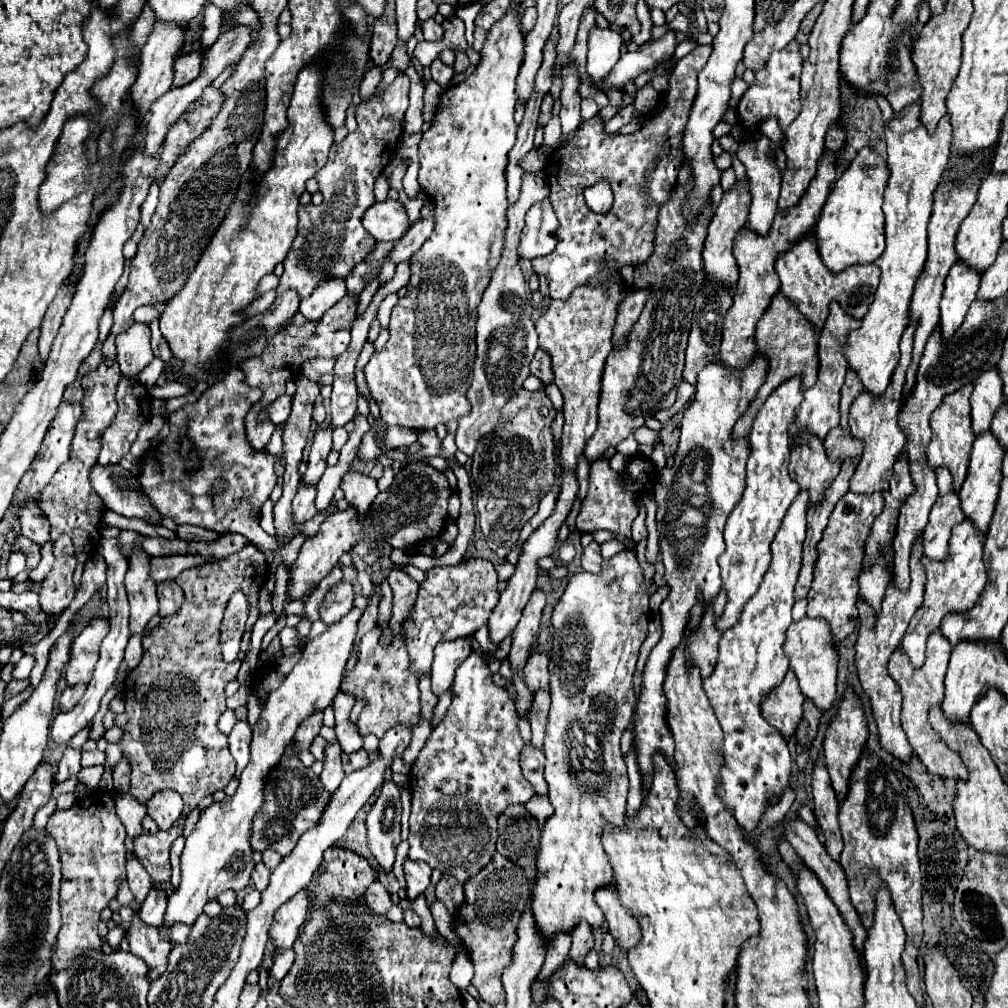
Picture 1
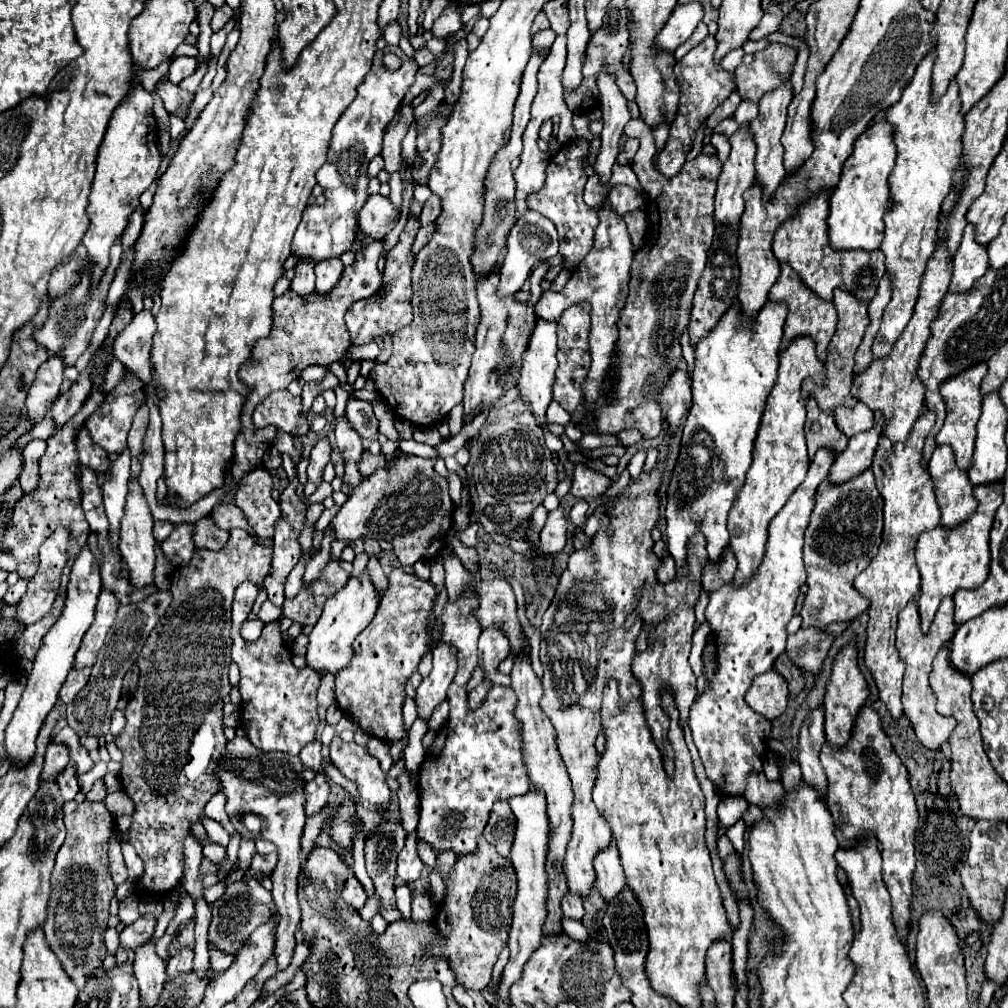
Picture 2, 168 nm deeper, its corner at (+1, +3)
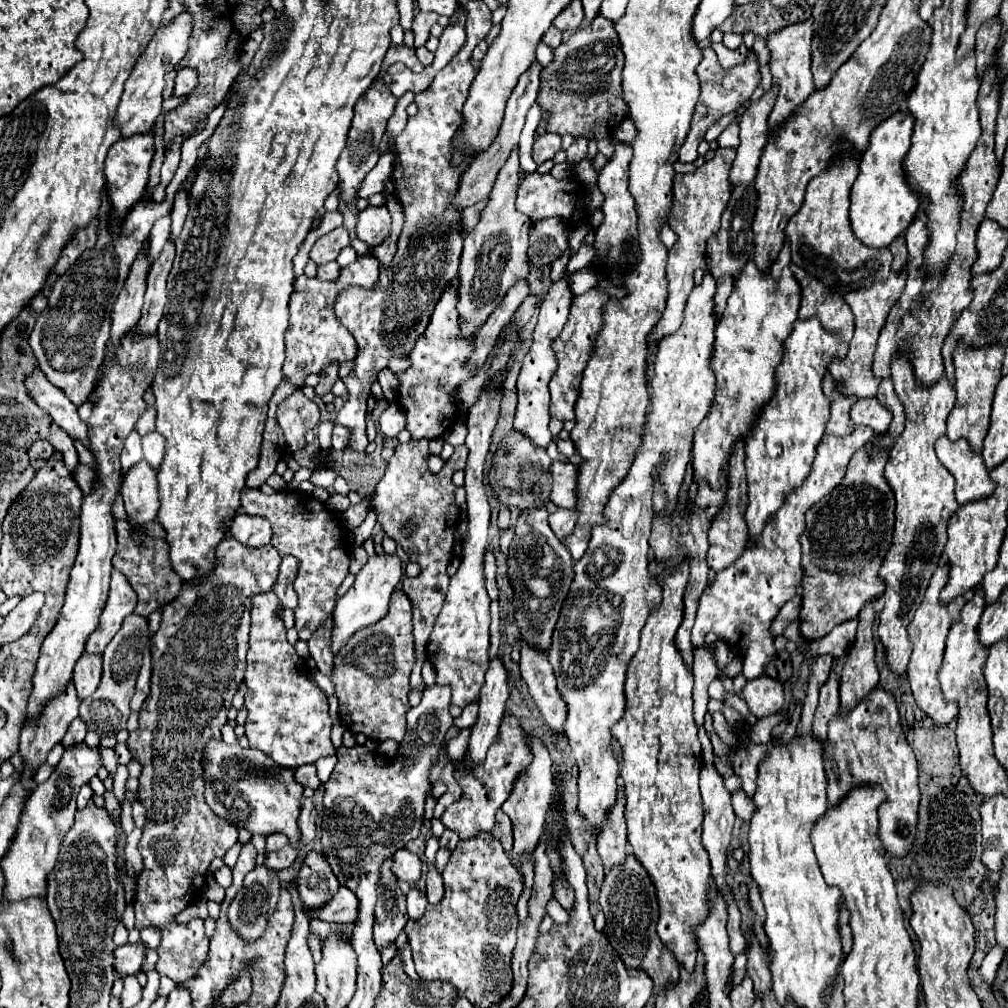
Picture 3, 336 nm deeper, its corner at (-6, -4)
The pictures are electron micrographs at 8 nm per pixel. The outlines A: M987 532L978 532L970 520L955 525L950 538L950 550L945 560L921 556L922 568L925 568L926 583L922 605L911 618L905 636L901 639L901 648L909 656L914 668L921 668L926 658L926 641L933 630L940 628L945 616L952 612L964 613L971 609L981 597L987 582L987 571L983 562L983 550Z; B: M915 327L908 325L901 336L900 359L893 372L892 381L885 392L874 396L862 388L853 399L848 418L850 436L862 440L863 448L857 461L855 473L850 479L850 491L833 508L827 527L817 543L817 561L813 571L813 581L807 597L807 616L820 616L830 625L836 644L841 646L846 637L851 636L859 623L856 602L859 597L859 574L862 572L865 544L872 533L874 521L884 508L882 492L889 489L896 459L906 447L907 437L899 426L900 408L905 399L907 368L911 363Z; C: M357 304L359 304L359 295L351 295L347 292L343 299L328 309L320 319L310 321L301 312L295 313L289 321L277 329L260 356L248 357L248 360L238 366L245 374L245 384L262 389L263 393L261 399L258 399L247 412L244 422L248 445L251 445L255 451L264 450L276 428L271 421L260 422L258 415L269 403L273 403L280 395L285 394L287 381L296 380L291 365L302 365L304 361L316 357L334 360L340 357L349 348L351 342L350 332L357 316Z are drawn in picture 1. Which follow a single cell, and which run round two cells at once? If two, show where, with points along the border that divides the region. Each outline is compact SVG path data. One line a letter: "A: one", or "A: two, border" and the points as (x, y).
A: one
B: two, border (850, 491), (866, 494), (875, 491), (881, 492)
C: one

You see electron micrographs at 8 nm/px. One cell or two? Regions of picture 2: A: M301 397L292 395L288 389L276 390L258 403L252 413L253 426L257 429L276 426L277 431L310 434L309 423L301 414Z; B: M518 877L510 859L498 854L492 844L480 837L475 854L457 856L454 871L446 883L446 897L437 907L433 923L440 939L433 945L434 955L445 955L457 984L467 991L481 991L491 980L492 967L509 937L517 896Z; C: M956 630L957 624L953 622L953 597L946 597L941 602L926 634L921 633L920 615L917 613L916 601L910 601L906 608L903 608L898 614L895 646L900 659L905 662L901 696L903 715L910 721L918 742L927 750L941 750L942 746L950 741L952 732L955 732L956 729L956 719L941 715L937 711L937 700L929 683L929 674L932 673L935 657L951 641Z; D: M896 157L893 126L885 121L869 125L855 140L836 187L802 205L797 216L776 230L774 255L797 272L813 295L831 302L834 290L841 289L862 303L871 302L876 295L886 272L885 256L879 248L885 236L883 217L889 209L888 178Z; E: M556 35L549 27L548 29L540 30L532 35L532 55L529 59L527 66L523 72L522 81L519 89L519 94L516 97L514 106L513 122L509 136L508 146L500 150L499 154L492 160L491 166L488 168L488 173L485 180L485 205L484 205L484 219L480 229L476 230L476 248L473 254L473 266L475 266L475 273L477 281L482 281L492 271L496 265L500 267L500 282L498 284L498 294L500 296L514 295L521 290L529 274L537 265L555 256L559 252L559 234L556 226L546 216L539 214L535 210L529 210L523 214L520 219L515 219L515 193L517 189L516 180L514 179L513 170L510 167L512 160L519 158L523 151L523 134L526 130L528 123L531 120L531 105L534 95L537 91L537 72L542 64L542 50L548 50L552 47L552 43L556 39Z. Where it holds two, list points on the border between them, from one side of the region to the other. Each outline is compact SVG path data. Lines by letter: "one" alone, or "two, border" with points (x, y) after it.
A: one
B: one
C: one
D: two, border (830, 192), (825, 219), (828, 245), (838, 252), (850, 249), (878, 250)
E: two, border (517, 219), (506, 236), (506, 244), (500, 263)

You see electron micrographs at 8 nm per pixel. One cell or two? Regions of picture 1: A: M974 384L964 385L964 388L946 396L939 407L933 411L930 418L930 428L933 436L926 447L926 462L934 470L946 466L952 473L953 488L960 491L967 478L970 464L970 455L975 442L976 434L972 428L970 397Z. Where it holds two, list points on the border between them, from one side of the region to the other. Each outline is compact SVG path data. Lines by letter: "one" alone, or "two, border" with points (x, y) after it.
A: one

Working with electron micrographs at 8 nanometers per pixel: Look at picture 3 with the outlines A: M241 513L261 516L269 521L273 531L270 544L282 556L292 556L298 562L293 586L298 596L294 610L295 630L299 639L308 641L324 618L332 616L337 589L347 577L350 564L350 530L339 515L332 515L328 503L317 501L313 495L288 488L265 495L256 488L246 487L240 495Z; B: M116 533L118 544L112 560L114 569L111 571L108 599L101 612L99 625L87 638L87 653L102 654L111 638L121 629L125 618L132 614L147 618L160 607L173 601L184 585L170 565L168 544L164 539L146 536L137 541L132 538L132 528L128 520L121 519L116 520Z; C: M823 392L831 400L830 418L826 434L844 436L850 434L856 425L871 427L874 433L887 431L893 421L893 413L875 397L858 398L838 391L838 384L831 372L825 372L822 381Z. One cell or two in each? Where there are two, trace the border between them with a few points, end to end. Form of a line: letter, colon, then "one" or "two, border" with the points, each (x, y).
A: one
B: two, border (114, 569), (117, 568), (122, 572), (137, 597), (137, 602), (133, 609), (134, 613)
C: two, border (858, 398), (849, 410), (849, 416), (856, 424)

